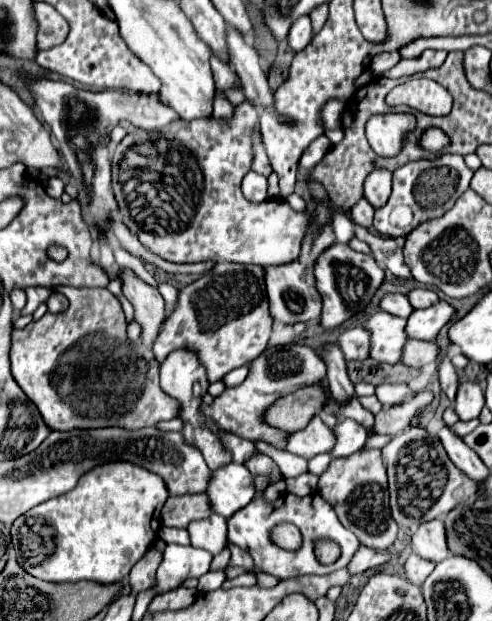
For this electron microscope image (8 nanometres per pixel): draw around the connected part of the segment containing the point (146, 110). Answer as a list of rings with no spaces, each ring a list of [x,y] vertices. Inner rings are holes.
[[[19,73],[19,77],[27,83],[31,97],[35,101],[37,113],[43,123],[51,129],[55,143],[65,159],[65,165],[71,175],[71,183],[77,187],[77,201],[81,205],[83,221],[89,225],[93,233],[99,233],[103,225],[113,219],[117,211],[117,201],[111,191],[111,163],[109,163],[109,131],[117,125],[119,119],[129,119],[137,123],[137,127],[155,131],[163,129],[167,123],[177,119],[175,111],[159,101],[157,93],[125,93],[125,91],[83,91],[65,81],[53,81],[47,77],[31,77],[29,73]],[[77,103],[85,105],[83,115],[77,121],[71,121],[69,115]]]

